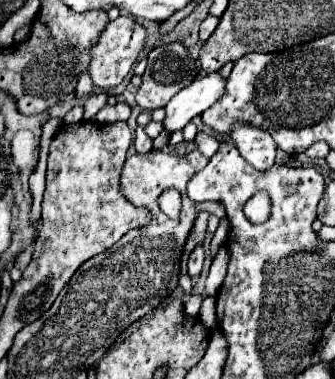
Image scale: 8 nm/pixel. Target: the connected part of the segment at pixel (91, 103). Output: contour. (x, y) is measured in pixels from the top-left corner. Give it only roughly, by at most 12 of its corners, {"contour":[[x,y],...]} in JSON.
{"contour":[[106,93],[90,95],[84,101],[84,121],[106,105]]}

